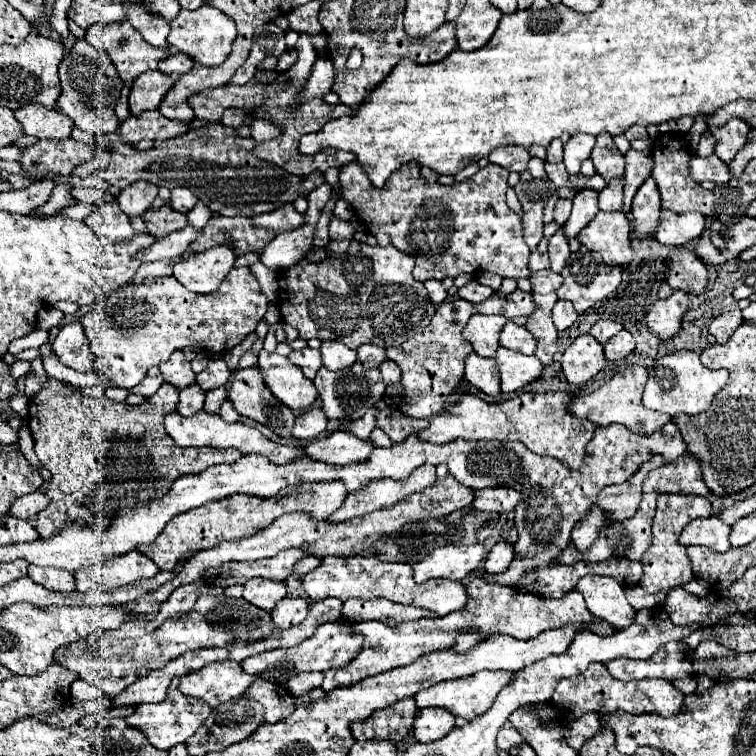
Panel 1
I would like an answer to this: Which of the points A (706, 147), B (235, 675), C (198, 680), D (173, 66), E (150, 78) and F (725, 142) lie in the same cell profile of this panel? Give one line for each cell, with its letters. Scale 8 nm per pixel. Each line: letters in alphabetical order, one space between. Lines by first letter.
A
B C
D
E
F

